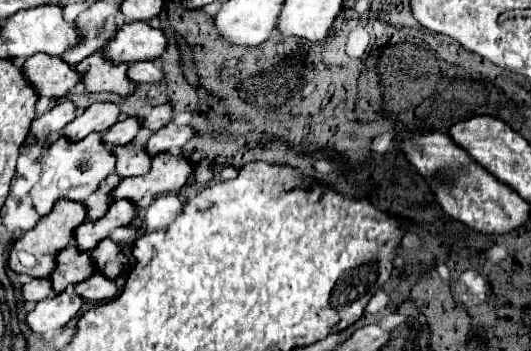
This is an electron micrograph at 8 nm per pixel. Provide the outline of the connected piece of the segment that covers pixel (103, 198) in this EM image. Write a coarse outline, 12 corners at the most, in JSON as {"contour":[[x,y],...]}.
{"contour":[[109,175],[93,197],[81,201],[87,221],[97,221],[109,209],[109,193],[121,177]]}

